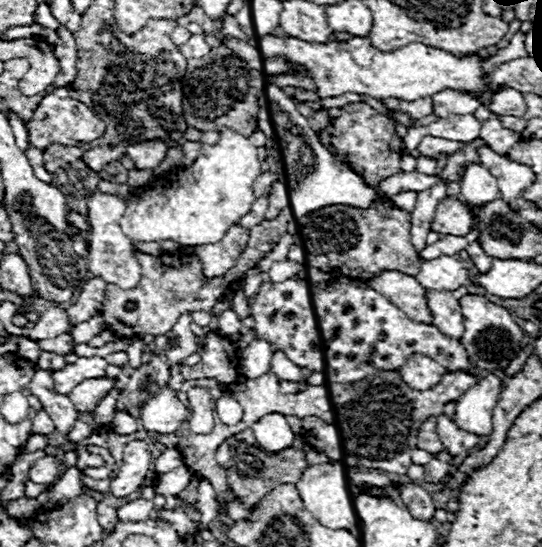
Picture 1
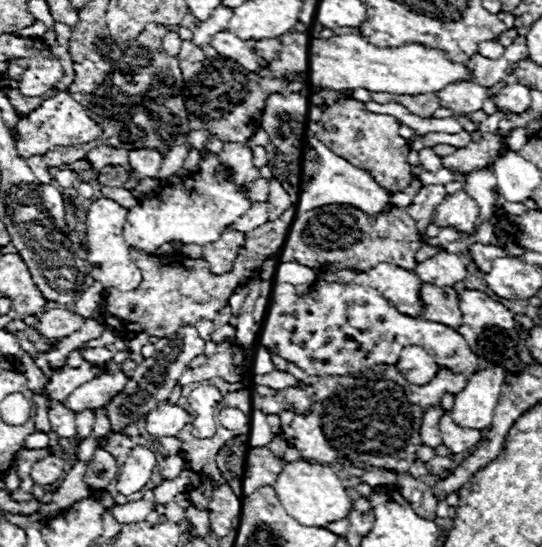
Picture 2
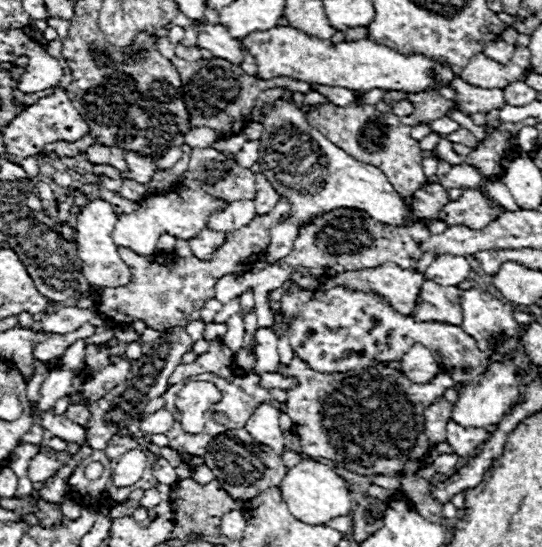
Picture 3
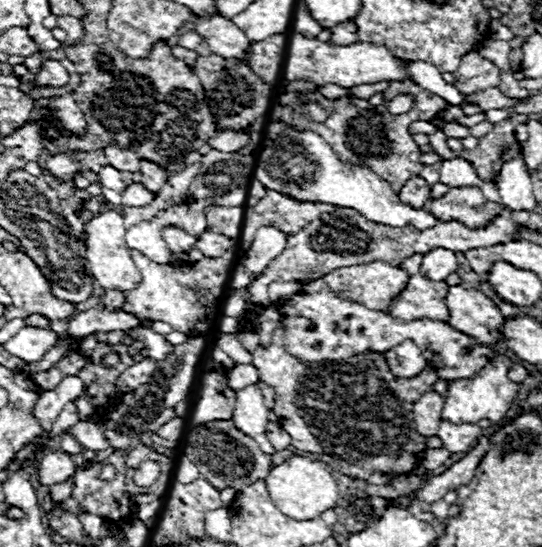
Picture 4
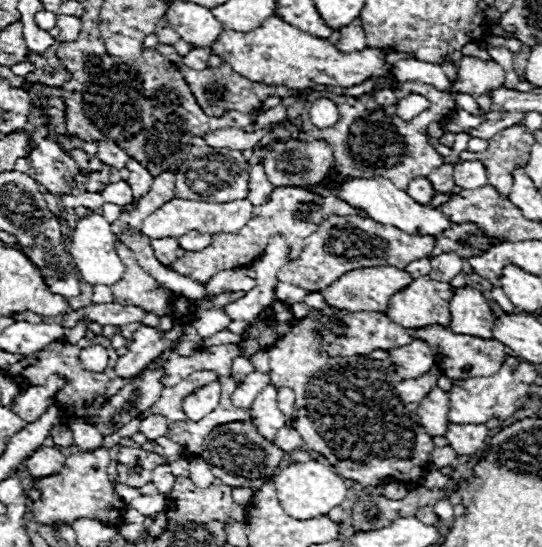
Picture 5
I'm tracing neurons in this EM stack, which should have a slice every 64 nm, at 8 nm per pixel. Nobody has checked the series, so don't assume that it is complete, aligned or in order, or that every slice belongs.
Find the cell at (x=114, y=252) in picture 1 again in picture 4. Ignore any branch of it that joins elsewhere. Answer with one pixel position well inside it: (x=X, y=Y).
(x=110, y=261)

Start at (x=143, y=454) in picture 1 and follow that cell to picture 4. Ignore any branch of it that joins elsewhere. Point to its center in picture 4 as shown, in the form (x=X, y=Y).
(x=148, y=474)

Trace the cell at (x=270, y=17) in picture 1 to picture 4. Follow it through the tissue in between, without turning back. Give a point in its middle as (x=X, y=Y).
(x=274, y=11)

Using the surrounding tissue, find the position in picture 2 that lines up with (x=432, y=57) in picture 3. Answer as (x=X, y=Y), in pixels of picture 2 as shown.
(x=425, y=56)

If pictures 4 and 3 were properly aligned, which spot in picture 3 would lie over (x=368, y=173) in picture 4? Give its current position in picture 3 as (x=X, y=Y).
(x=375, y=175)

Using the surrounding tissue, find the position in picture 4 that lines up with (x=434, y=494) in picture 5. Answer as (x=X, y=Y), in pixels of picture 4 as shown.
(x=426, y=492)

